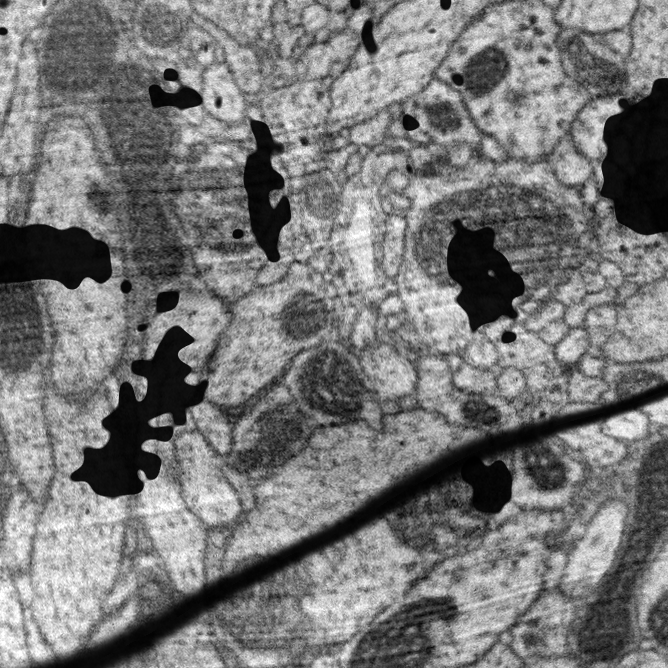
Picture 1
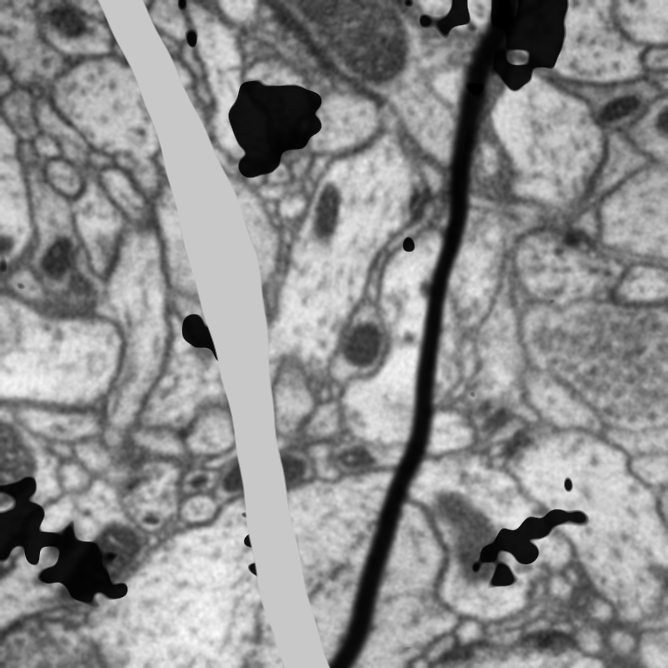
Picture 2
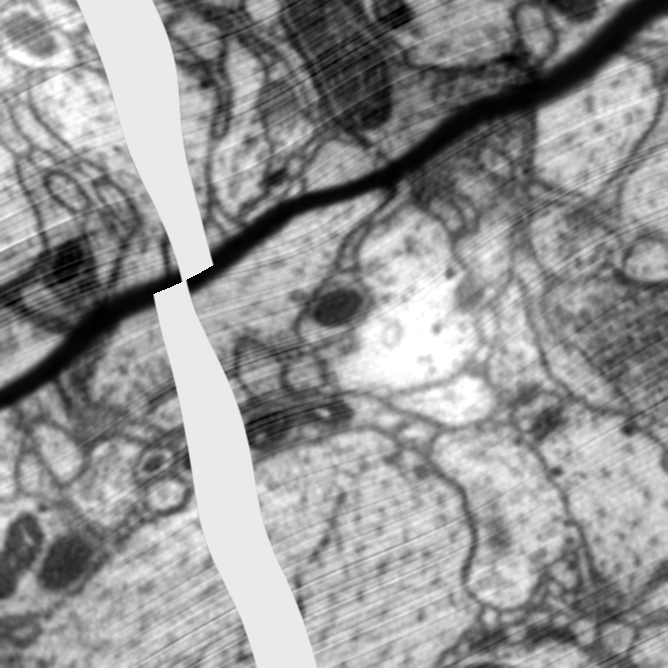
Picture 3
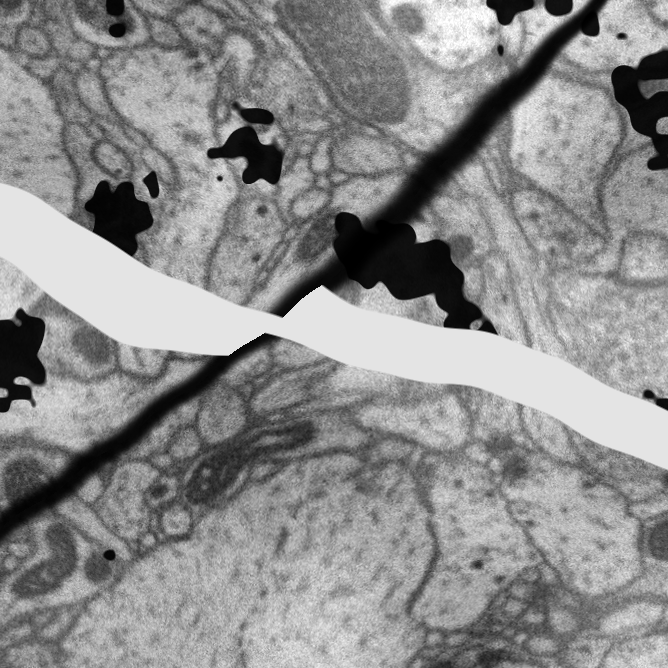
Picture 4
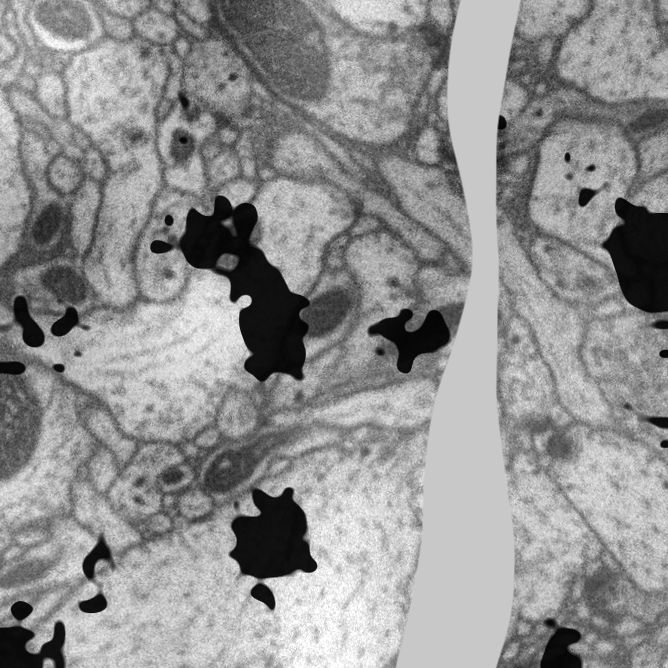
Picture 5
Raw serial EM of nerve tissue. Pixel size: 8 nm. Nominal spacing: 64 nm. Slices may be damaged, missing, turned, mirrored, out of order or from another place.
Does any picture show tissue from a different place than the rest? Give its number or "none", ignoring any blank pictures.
1

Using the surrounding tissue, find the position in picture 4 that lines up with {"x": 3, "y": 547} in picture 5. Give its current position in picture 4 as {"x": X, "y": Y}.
{"x": 8, "y": 556}

